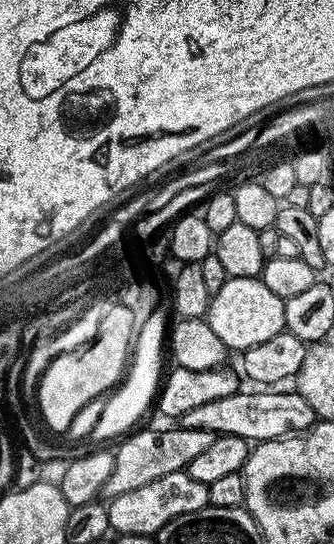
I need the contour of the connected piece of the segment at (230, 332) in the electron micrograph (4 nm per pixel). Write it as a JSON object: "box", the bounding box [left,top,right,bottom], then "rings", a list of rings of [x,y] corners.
{"box":[208,277,286,351],"rings":[[[232,277],[211,296],[208,320],[227,350],[241,351],[256,347],[256,343],[264,343],[286,329],[286,302],[272,295],[257,277]]]}

